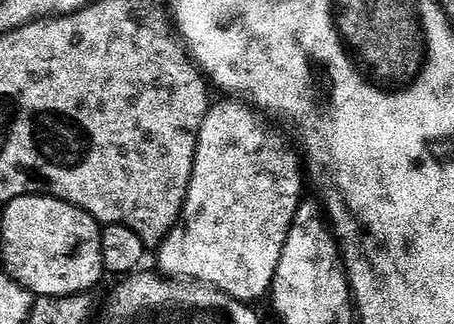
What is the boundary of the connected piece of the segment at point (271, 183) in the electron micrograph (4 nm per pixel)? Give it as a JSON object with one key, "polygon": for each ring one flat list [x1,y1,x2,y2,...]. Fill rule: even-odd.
{"polygon":[[226,98,223,104,215,103,210,113,204,118,202,129,198,135,198,149,194,155,194,169,192,170,192,182,188,186,186,205,182,208,182,219,177,228,166,234,166,240,161,248,157,249,157,271,167,278,185,278,190,282,209,284,211,288,219,288,224,294,228,294,234,300,243,302,255,302,269,293,274,275,276,274,276,262,280,262,280,250,284,250,284,238,288,238,288,230,292,226,292,218,296,214,298,205,304,199,302,193,302,172,298,169,298,156,286,145,286,140,278,132,273,132,266,124,261,124,254,117,255,109,249,103,237,104,237,99]]}

